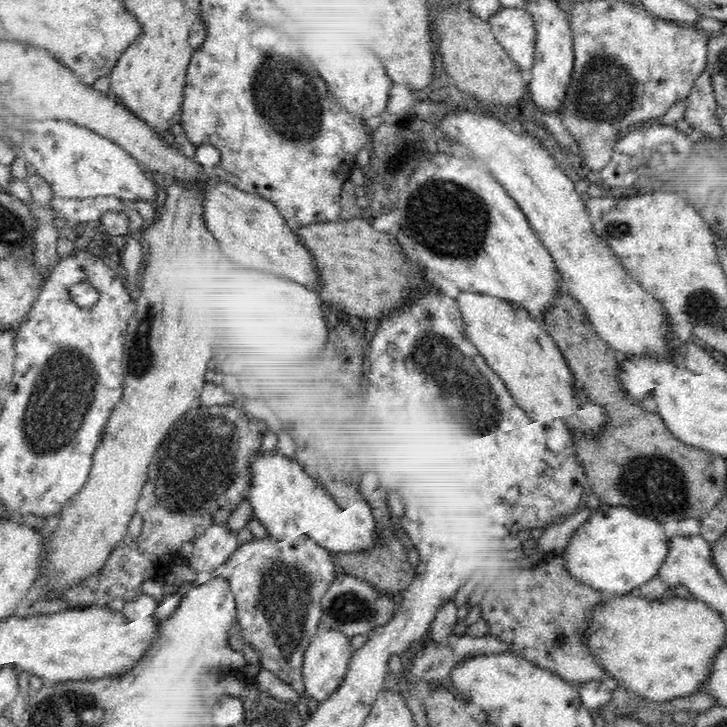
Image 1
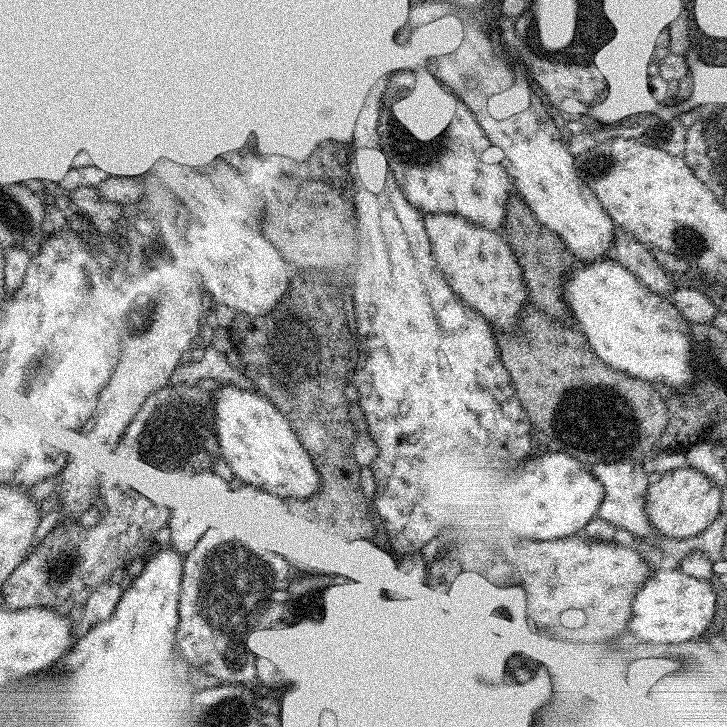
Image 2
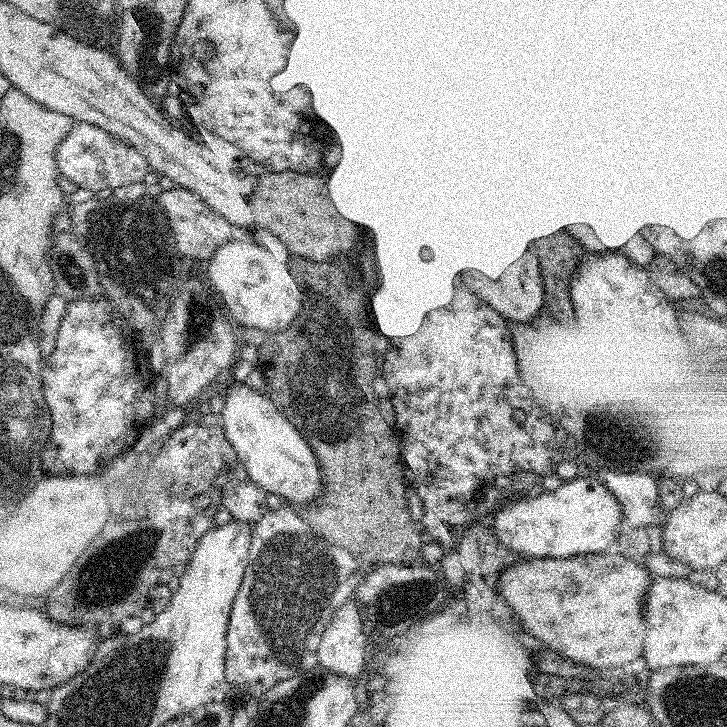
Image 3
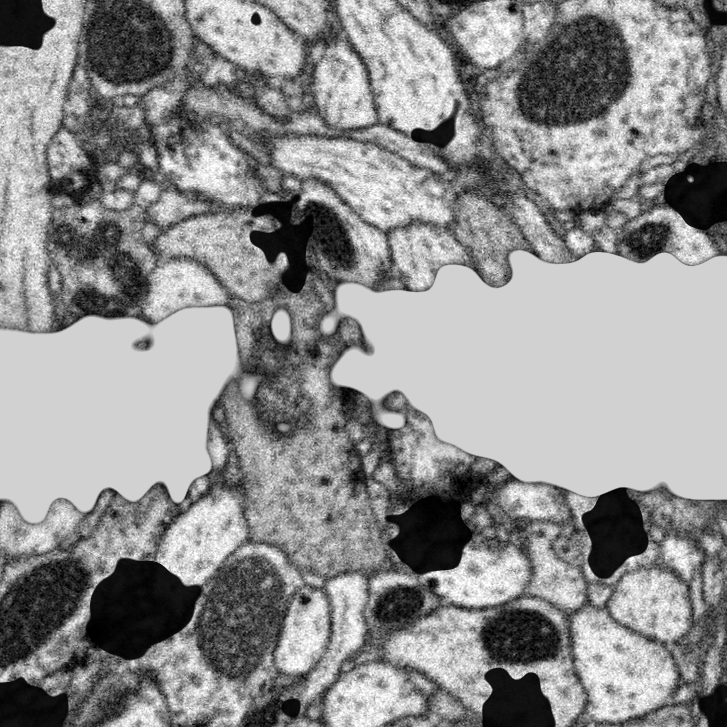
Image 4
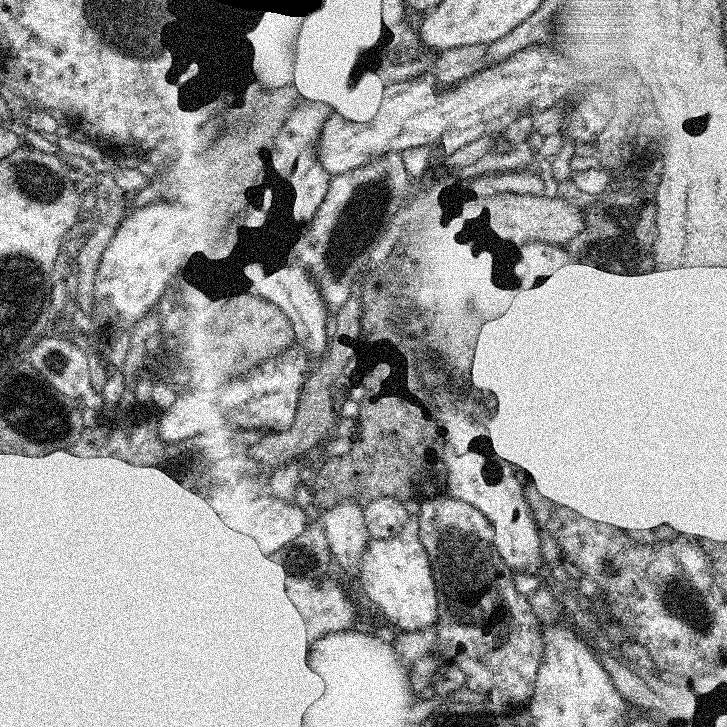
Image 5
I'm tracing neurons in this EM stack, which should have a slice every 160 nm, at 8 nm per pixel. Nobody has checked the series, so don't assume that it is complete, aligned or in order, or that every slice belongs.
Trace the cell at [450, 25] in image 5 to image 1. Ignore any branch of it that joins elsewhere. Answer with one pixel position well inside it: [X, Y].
[358, 80]

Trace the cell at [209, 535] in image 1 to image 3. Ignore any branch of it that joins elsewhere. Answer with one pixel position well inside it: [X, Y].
[246, 502]

